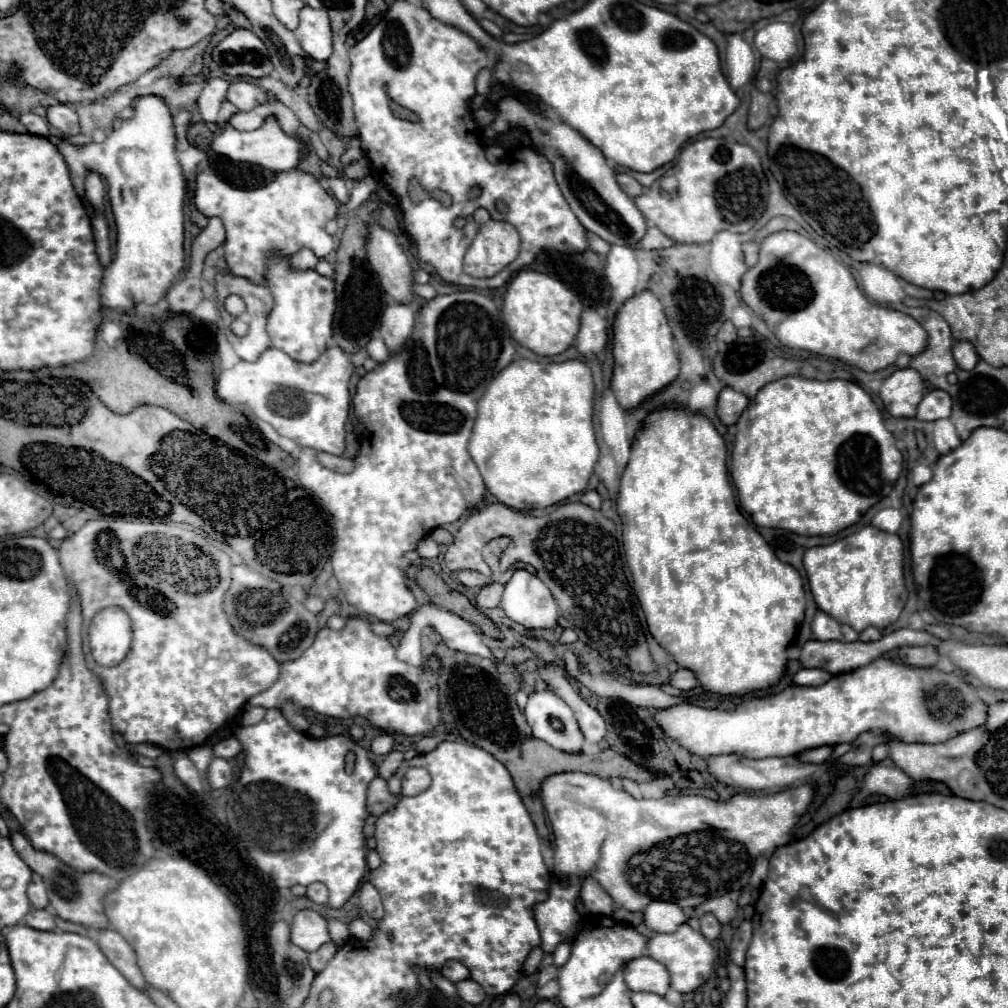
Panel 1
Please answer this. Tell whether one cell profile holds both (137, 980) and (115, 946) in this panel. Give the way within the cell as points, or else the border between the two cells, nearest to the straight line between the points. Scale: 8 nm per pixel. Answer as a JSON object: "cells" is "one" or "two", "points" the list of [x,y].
{"cells":"one","points":[[128,961]]}

